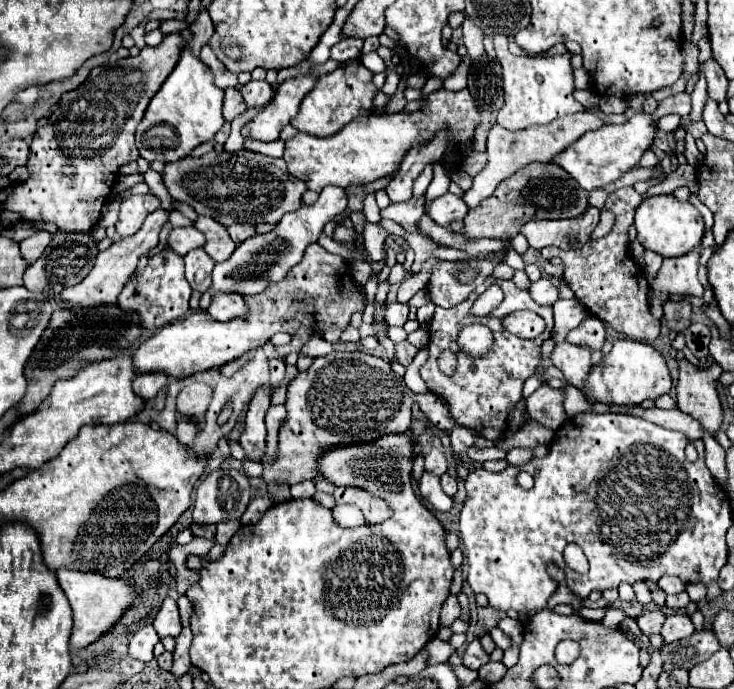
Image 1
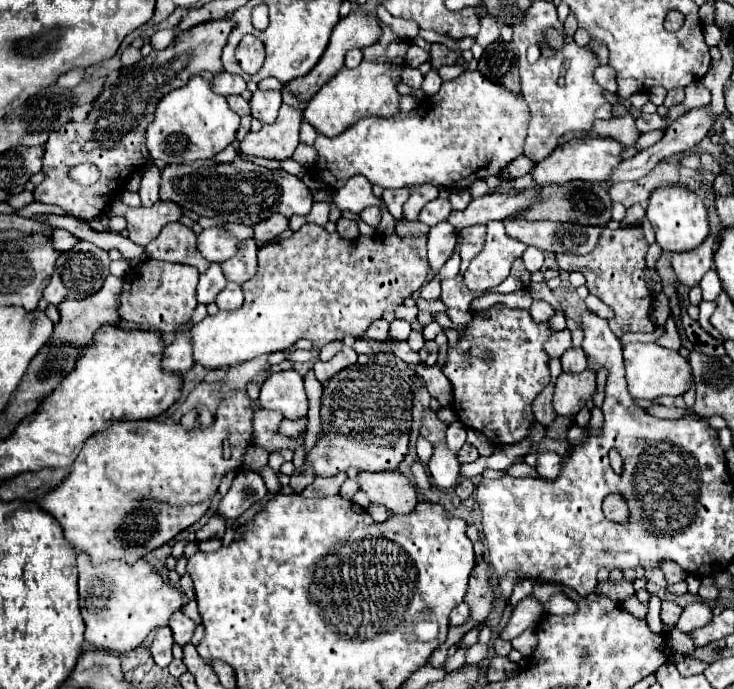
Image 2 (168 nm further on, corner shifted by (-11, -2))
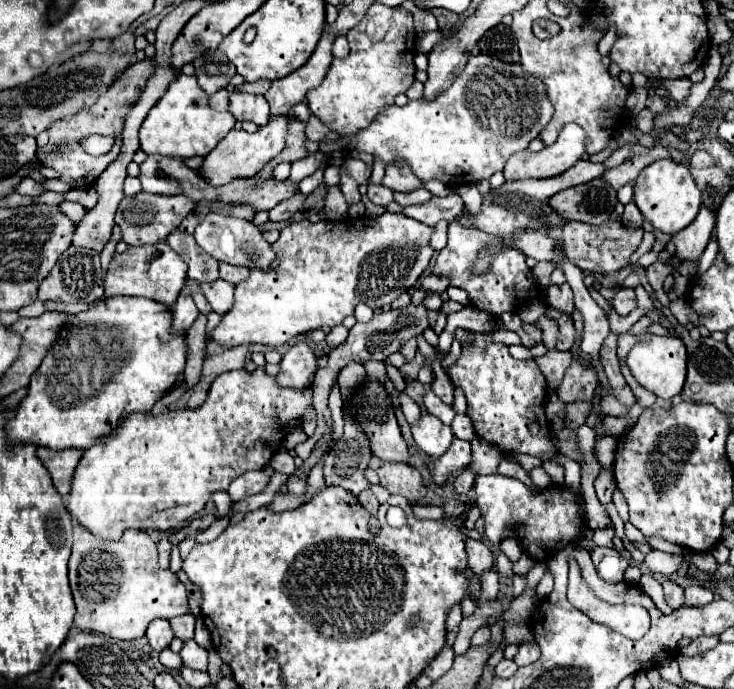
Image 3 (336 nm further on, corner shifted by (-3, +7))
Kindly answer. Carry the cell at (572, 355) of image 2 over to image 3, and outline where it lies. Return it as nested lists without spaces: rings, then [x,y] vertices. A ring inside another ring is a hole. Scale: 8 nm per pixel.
[[[554,349],[554,351],[548,351],[542,357],[536,357],[534,361],[540,367],[540,371],[544,373],[546,383],[548,383],[548,389],[556,391],[562,382],[562,377],[564,377],[568,365],[572,363],[572,355],[568,351],[564,353],[564,351],[556,351]]]

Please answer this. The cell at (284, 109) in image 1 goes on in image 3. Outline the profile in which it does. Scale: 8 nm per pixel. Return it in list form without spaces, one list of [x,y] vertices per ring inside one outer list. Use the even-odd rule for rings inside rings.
[[[272,117],[270,123],[260,127],[256,133],[234,129],[228,137],[224,137],[224,141],[220,141],[220,145],[216,145],[216,149],[210,155],[206,155],[198,171],[214,187],[226,185],[238,177],[244,179],[254,177],[268,161],[272,161],[284,149],[284,141],[286,141],[286,117]]]

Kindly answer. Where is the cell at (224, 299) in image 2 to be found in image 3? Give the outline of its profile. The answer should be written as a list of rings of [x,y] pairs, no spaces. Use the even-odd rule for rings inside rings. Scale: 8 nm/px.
[[[212,281],[212,283],[200,283],[200,289],[204,293],[204,297],[210,301],[212,309],[218,315],[224,315],[232,309],[234,303],[234,287],[228,285],[228,281]]]

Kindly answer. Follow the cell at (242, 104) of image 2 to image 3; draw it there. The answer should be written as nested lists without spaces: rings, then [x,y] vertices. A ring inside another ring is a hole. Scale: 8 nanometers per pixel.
[[[220,89],[218,93],[210,95],[210,107],[216,111],[226,111],[228,109],[228,91]]]

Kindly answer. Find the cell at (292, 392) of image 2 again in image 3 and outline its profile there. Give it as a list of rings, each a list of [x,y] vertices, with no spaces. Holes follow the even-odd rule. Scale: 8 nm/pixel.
[[[306,341],[294,343],[290,347],[290,351],[286,351],[286,355],[282,357],[280,365],[282,365],[282,369],[276,379],[280,381],[280,385],[288,385],[288,387],[296,387],[296,389],[308,387],[318,369],[316,355]]]

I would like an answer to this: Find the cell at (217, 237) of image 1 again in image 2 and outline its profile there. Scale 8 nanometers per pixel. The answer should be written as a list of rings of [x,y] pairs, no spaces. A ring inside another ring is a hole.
[[[242,240],[238,246],[236,256],[224,260],[222,272],[226,276],[226,280],[236,282],[236,284],[244,284],[246,280],[250,280],[256,274],[256,254],[258,254],[258,244],[256,240]]]

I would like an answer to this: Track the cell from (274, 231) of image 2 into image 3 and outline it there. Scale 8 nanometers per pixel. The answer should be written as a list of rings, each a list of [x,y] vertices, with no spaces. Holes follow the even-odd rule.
[[[298,191],[296,197],[290,197],[288,201],[282,201],[282,203],[278,203],[274,209],[268,211],[270,221],[288,221],[296,211],[300,211],[300,207],[304,205],[304,201],[306,201],[306,195],[302,195],[302,193]]]

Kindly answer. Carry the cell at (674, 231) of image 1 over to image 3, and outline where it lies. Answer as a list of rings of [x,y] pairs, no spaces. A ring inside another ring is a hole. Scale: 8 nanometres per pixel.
[[[660,159],[642,169],[634,185],[634,201],[646,221],[650,221],[658,231],[674,235],[694,221],[702,205],[702,193],[696,187],[686,163]]]

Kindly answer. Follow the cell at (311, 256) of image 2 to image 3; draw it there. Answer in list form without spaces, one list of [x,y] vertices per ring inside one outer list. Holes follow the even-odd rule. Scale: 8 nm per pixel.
[[[384,213],[380,217],[358,217],[350,219],[350,223],[338,221],[320,221],[310,223],[308,219],[292,223],[282,229],[280,239],[272,245],[278,253],[276,265],[272,265],[270,273],[260,273],[260,269],[252,269],[248,281],[236,285],[234,307],[222,317],[220,325],[212,331],[210,339],[218,345],[250,345],[260,343],[268,347],[286,345],[290,339],[320,327],[336,327],[344,321],[344,317],[354,315],[354,307],[368,297],[368,305],[372,309],[380,309],[382,305],[390,305],[404,291],[414,287],[418,277],[428,267],[434,249],[430,247],[430,235],[434,227],[428,227],[416,219],[408,219],[400,213]]]

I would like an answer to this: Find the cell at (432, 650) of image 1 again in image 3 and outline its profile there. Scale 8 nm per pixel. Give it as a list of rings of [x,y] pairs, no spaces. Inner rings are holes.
[[[494,569],[486,571],[482,576],[482,597],[480,601],[490,601],[495,599],[499,591],[499,577]]]

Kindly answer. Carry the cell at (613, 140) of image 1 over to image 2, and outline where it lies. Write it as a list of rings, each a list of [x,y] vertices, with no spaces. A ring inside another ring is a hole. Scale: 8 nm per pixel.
[[[582,136],[582,138],[572,138],[570,142],[558,146],[548,158],[536,164],[532,178],[536,180],[538,186],[544,184],[564,184],[568,180],[586,180],[594,184],[610,184],[610,176],[614,168],[622,162],[622,152],[624,146],[616,138],[592,138],[592,136]]]

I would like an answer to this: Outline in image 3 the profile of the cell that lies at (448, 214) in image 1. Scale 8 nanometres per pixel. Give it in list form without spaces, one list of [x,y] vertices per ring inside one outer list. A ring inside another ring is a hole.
[[[412,189],[408,193],[394,193],[394,201],[398,201],[402,207],[406,205],[418,205],[422,201],[428,201],[432,195],[426,189]]]

